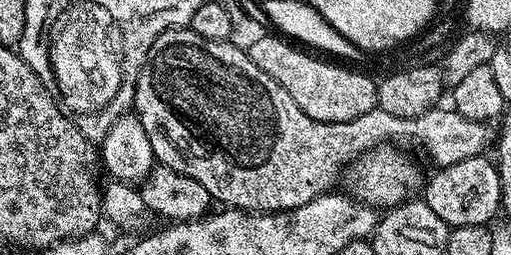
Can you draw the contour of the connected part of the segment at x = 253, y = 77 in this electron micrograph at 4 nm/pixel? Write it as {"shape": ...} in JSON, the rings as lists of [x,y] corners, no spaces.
{"shape":[[[185,26],[169,29],[153,41],[147,64],[137,77],[133,111],[144,125],[156,164],[193,177],[193,181],[205,185],[212,200],[224,208],[270,213],[297,209],[319,195],[328,194],[347,164],[382,143],[416,143],[421,150],[427,151],[436,168],[469,161],[469,157],[484,154],[490,143],[492,146],[493,131],[488,124],[469,121],[469,117],[461,117],[461,113],[450,106],[443,106],[436,105],[412,119],[393,117],[393,113],[376,109],[344,123],[317,121],[302,111],[297,101],[293,101],[269,73],[257,69],[244,48],[225,39],[209,41]]]}

